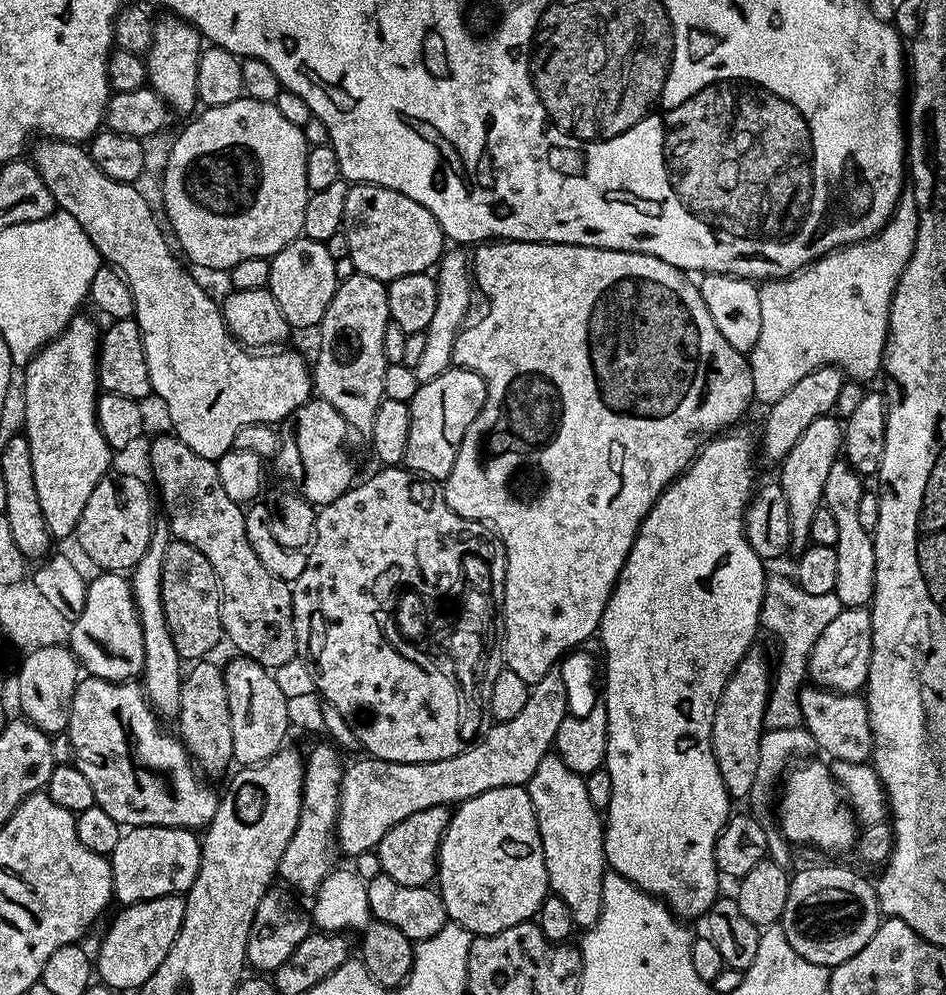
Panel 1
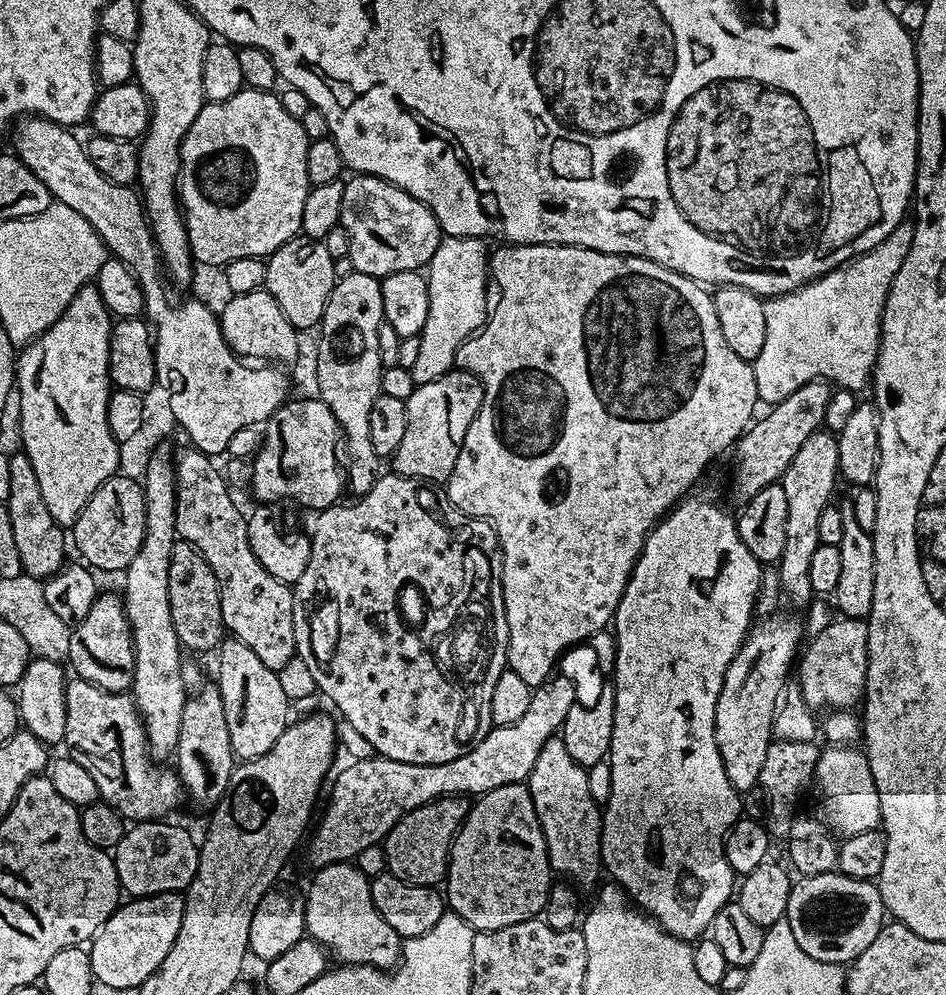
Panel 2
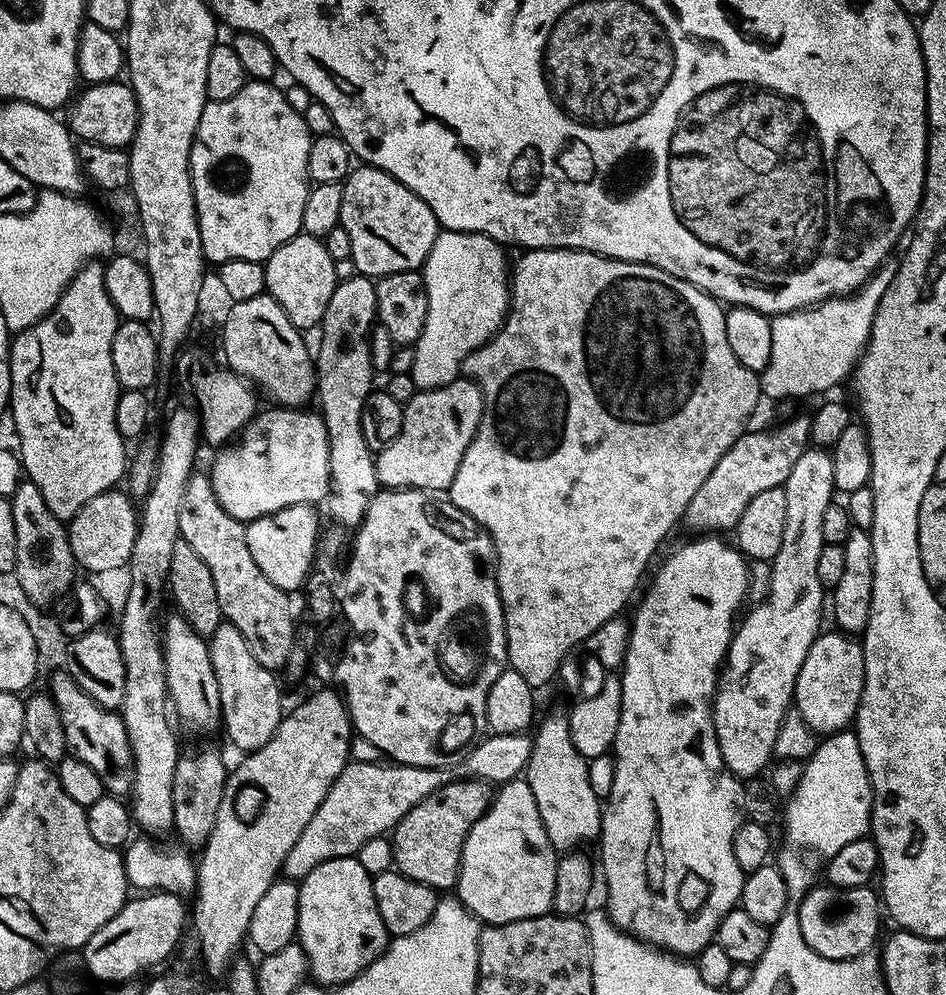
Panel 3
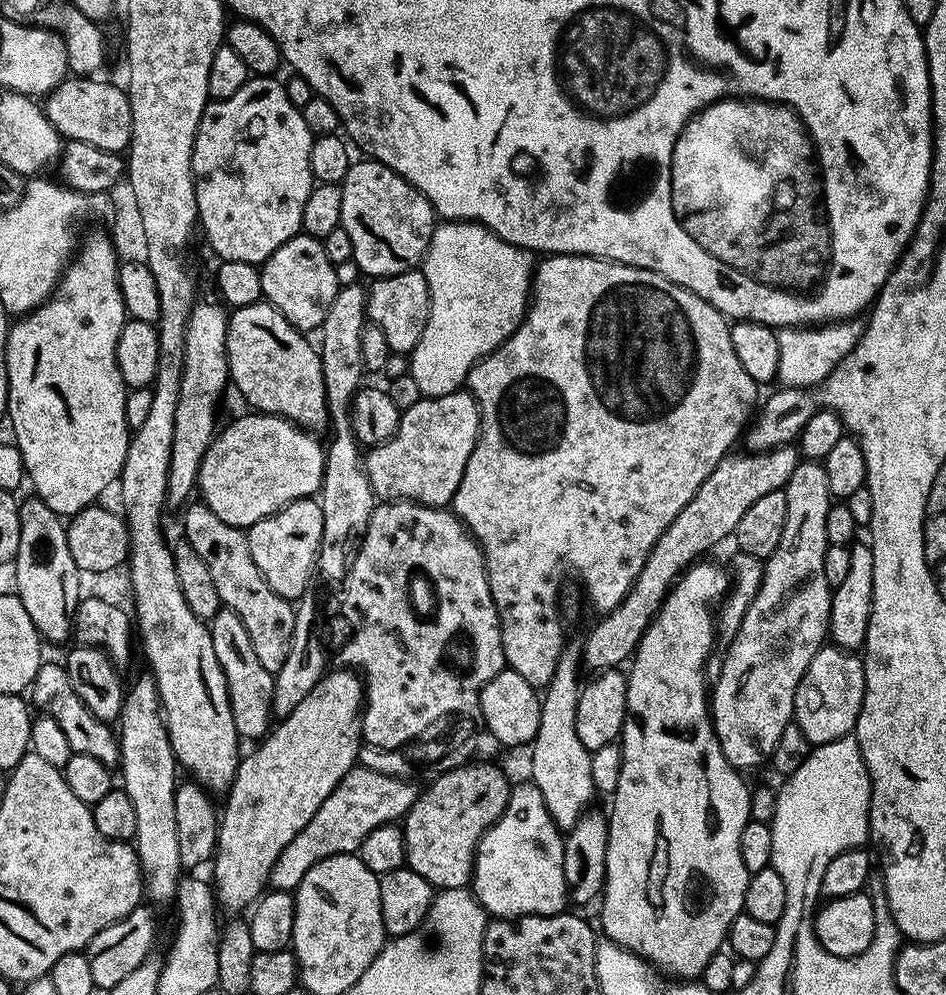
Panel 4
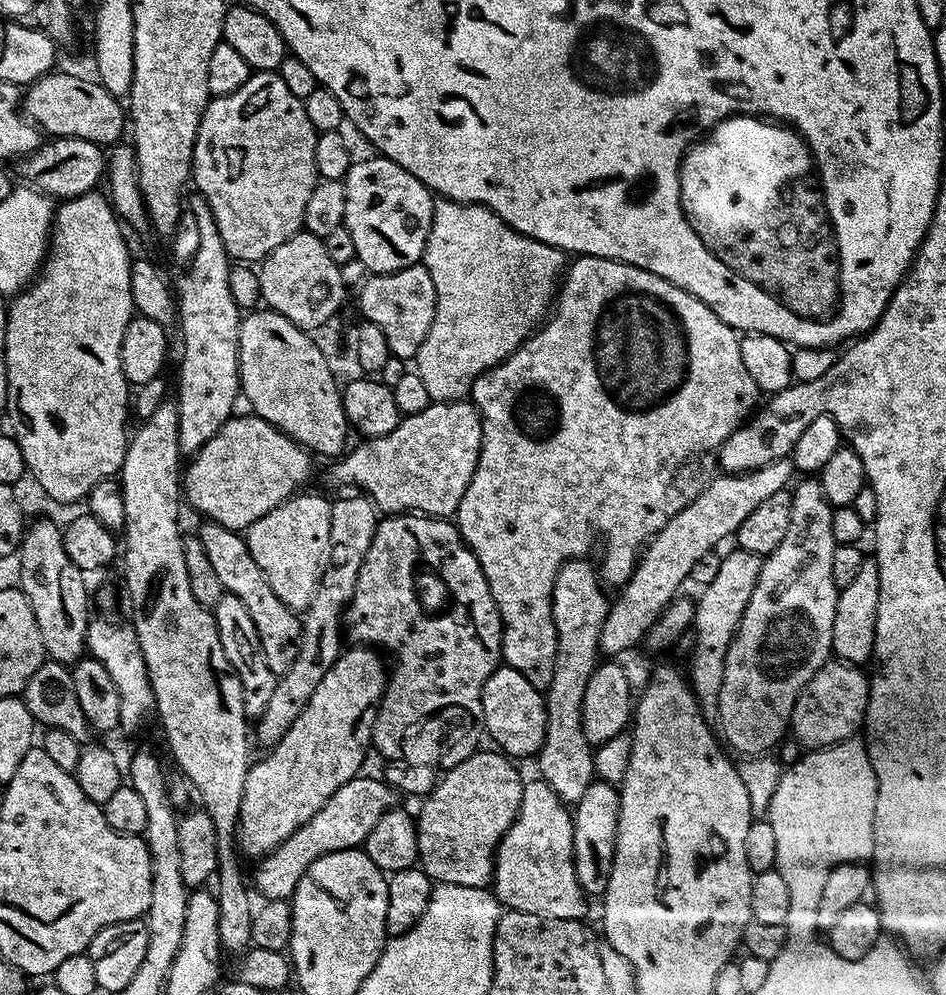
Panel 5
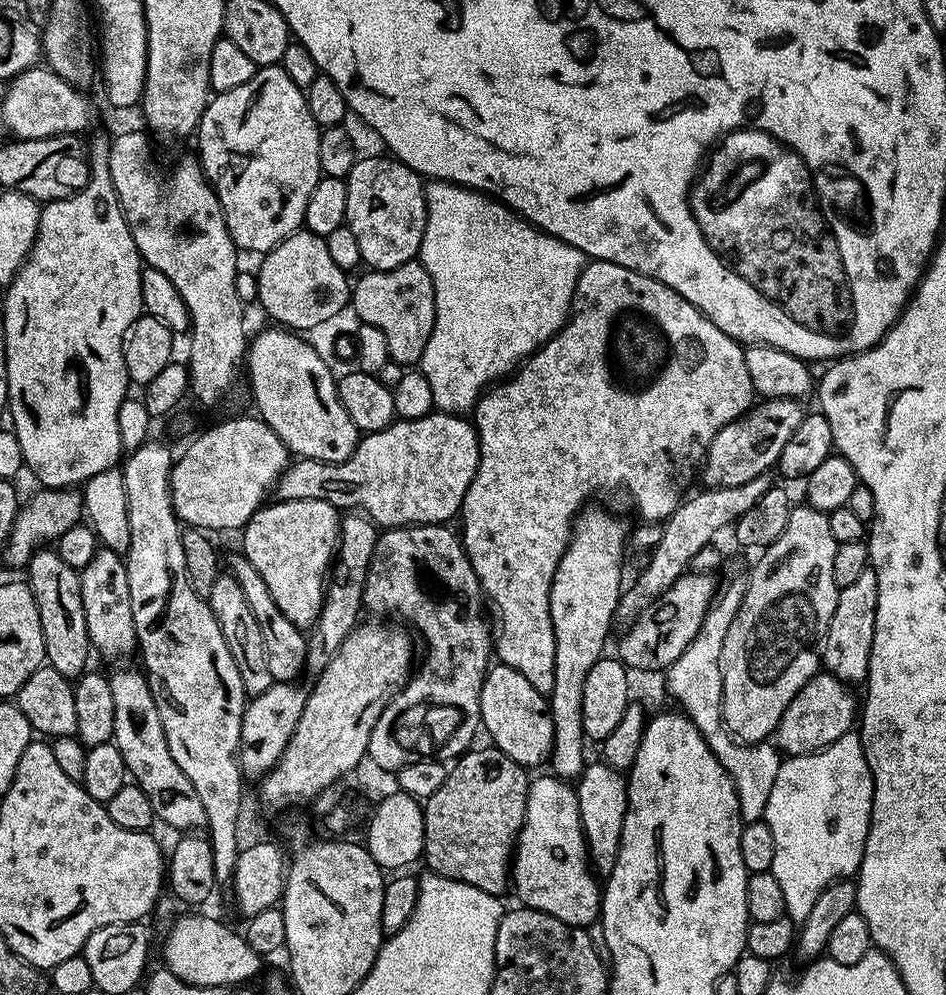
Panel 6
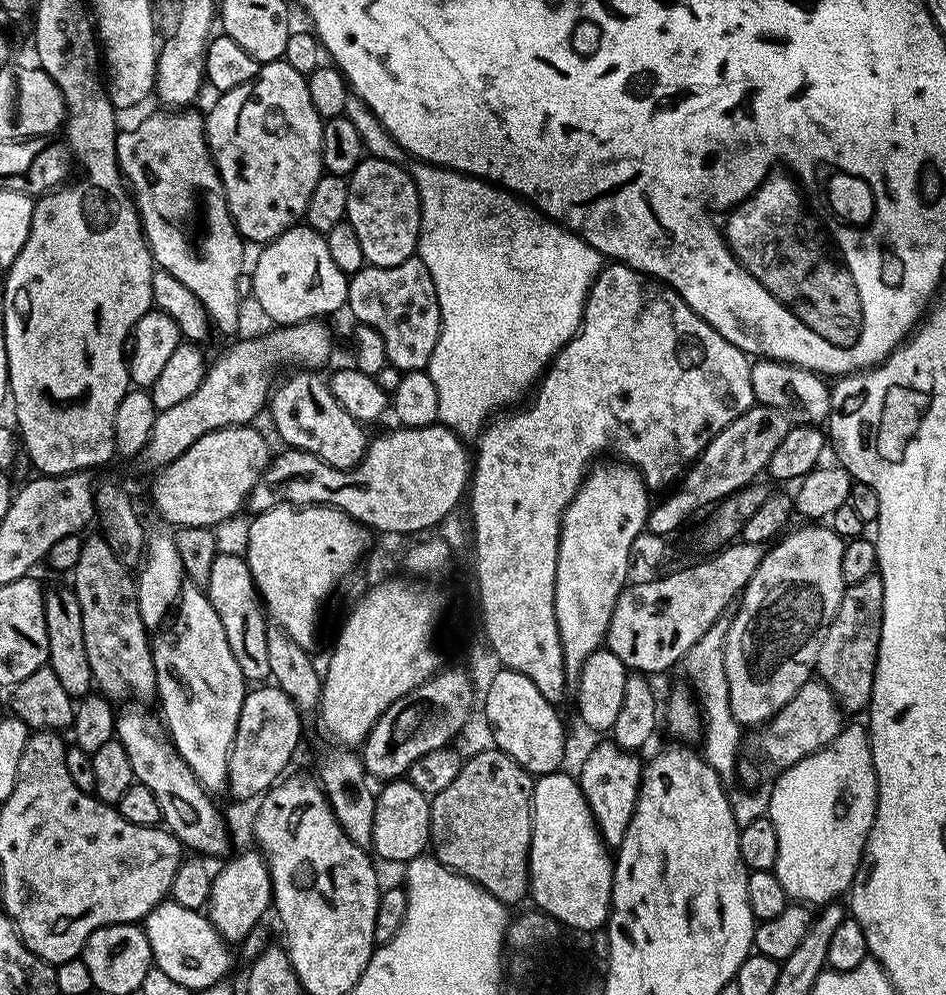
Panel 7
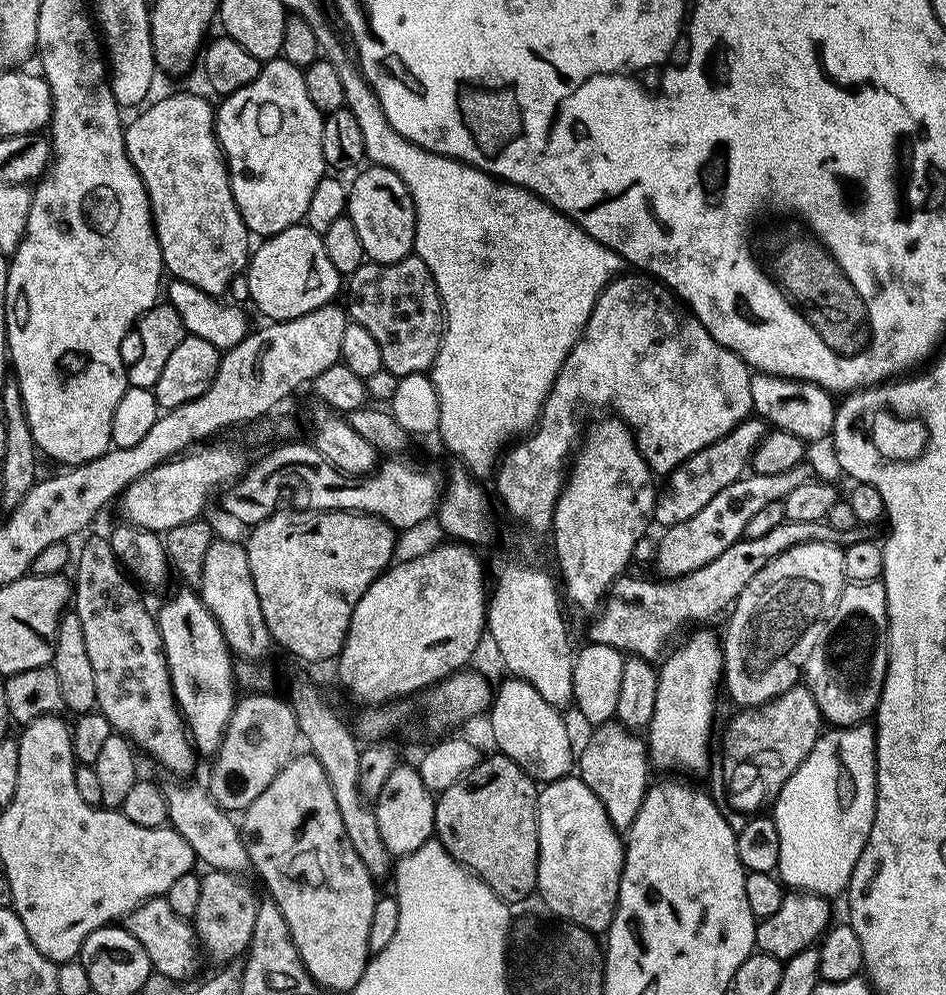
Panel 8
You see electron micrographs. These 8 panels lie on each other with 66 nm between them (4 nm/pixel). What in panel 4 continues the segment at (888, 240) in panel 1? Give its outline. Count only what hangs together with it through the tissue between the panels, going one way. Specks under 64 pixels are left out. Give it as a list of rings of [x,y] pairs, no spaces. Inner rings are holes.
[[[859,319],[829,322],[823,326],[801,326],[783,329],[778,335],[778,370],[776,380],[785,388],[815,389],[854,350],[860,340]]]

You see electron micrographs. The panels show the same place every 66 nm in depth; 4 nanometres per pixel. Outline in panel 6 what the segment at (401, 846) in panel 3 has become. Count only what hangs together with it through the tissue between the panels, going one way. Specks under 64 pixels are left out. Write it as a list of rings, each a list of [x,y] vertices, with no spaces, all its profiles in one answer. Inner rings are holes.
[[[495,746],[473,747],[464,753],[447,769],[442,786],[430,798],[423,801],[424,809],[424,855],[423,863],[428,863],[433,873],[451,880],[460,880],[464,885],[473,884],[479,888],[495,889],[496,876],[500,880],[509,879],[510,861],[514,856],[520,828],[524,825],[524,815],[528,805],[528,785],[525,765],[514,762]]]

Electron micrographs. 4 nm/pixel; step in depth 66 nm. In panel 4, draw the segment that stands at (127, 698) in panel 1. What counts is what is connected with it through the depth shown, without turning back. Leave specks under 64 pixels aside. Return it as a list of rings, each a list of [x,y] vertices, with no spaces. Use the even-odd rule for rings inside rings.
[[[41,664],[38,674],[32,679],[30,700],[35,707],[36,704],[40,707],[39,711],[43,715],[54,718],[54,722],[58,722],[58,726],[62,726],[73,752],[90,754],[90,758],[98,758],[109,766],[115,765],[119,761],[120,741],[117,733],[113,729],[111,732],[108,729],[111,727],[105,721],[94,718],[94,714],[90,714],[90,710],[86,710],[82,698],[78,698],[78,694],[74,694],[74,686],[70,682],[68,671],[64,669],[64,666]]]

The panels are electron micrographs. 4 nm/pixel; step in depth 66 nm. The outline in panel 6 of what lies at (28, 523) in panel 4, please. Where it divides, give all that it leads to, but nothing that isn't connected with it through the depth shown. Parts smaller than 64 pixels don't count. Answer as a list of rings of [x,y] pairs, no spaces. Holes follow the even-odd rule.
[[[41,550],[29,558],[26,583],[34,594],[38,618],[42,622],[44,659],[47,667],[58,670],[66,679],[75,681],[83,676],[88,664],[90,641],[86,630],[86,610],[82,610],[82,586],[77,569],[66,566],[55,550]]]

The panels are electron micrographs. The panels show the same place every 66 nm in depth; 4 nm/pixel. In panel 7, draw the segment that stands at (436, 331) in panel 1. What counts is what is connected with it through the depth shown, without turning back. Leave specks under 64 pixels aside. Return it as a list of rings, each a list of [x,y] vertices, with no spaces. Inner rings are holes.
[[[416,162],[413,165],[410,168],[412,181],[416,183],[420,195],[418,259],[426,266],[426,270],[430,270],[430,278],[434,278],[434,290],[438,294],[440,307],[440,333],[438,342],[434,346],[434,354],[430,354],[426,371],[434,382],[434,390],[438,390],[439,423],[445,424],[461,438],[469,438],[468,436],[476,438],[493,413],[507,409],[515,405],[512,404],[515,400],[523,401],[529,395],[530,389],[544,375],[557,353],[576,337],[576,333],[580,331],[580,324],[584,321],[584,303],[588,300],[588,291],[592,289],[596,275],[600,273],[602,267],[602,257],[598,250],[594,250],[594,246],[587,244],[569,228],[557,224],[555,220],[549,220],[543,212],[533,208],[521,197],[513,196],[511,192],[499,186],[493,186],[486,180],[478,179],[477,176],[454,172],[451,168],[439,168],[437,164]]]

